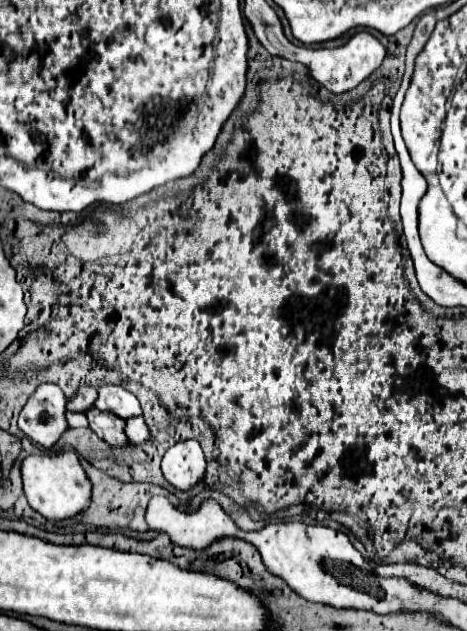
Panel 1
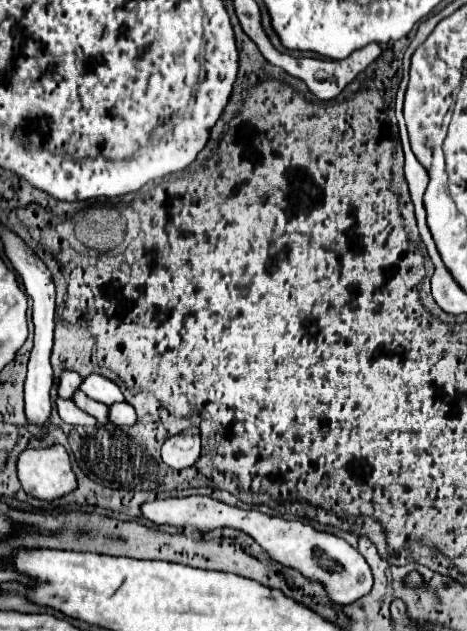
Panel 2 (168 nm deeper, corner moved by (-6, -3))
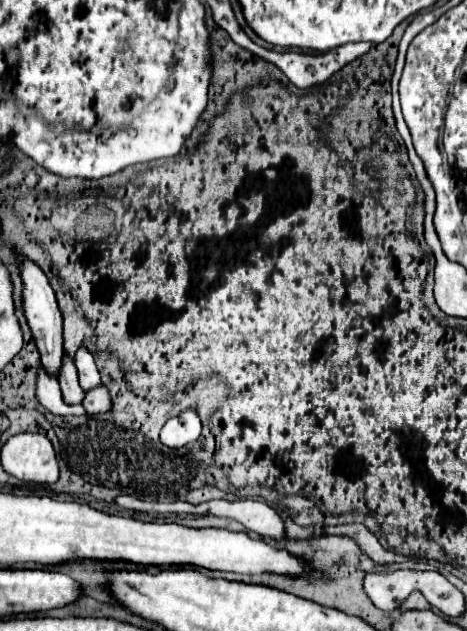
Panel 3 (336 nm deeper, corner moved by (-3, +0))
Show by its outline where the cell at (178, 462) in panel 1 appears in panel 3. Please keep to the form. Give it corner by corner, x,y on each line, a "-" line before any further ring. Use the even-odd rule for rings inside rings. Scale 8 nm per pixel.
186,409
180,415
166,421
160,433
160,443
170,449
180,449
200,437
200,419
196,415
196,409

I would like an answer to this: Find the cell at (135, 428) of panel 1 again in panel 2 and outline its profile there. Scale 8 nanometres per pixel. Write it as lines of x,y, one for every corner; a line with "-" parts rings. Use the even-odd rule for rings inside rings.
115,402
115,406
109,406
109,422
117,426
131,426
135,424
135,410
127,402

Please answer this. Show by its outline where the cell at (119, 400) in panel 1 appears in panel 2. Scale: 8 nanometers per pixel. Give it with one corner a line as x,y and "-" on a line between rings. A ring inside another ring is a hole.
89,374
87,378
83,378
83,384
79,388
89,398
93,398
97,402
103,402
107,406
111,406
113,402
123,402
125,400
119,386
115,382
111,382
109,378
99,376
99,374

